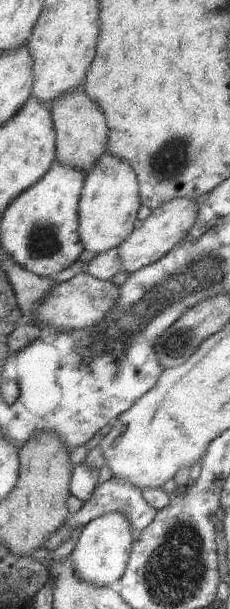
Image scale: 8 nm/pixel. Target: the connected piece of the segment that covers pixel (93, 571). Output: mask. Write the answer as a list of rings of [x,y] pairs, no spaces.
[[[122,511],[102,515],[102,517],[87,523],[86,527],[83,527],[76,547],[70,555],[76,575],[82,581],[98,585],[98,587],[115,586],[126,573],[130,556],[133,554],[133,543],[135,541],[130,534],[133,528],[130,519],[126,519],[126,515],[122,515]]]

